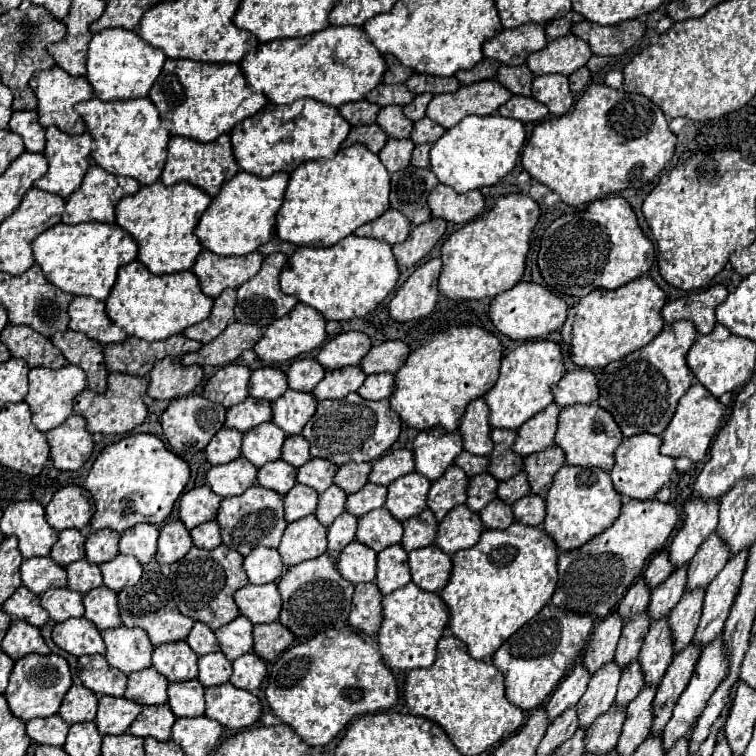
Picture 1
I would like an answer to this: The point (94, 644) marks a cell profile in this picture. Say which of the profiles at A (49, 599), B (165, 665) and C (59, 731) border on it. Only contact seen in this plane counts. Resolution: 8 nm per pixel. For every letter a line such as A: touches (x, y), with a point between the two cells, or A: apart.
A: touches (69, 617)
B: apart
C: apart

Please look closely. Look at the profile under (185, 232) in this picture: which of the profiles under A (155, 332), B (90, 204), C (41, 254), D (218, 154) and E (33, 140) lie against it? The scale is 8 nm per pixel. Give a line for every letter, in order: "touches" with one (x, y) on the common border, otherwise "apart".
A: touches (163, 273)
B: touches (121, 199)
C: touches (130, 235)
D: touches (188, 183)
E: apart

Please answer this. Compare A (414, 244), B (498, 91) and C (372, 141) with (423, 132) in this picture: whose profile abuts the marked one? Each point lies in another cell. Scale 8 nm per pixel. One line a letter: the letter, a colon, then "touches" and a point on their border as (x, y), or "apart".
A: apart
B: touches (436, 122)
C: apart

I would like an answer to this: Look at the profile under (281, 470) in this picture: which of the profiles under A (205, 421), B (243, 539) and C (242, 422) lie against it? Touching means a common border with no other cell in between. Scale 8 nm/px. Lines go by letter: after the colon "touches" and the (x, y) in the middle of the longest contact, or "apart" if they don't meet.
A: apart
B: touches (270, 489)
C: apart

